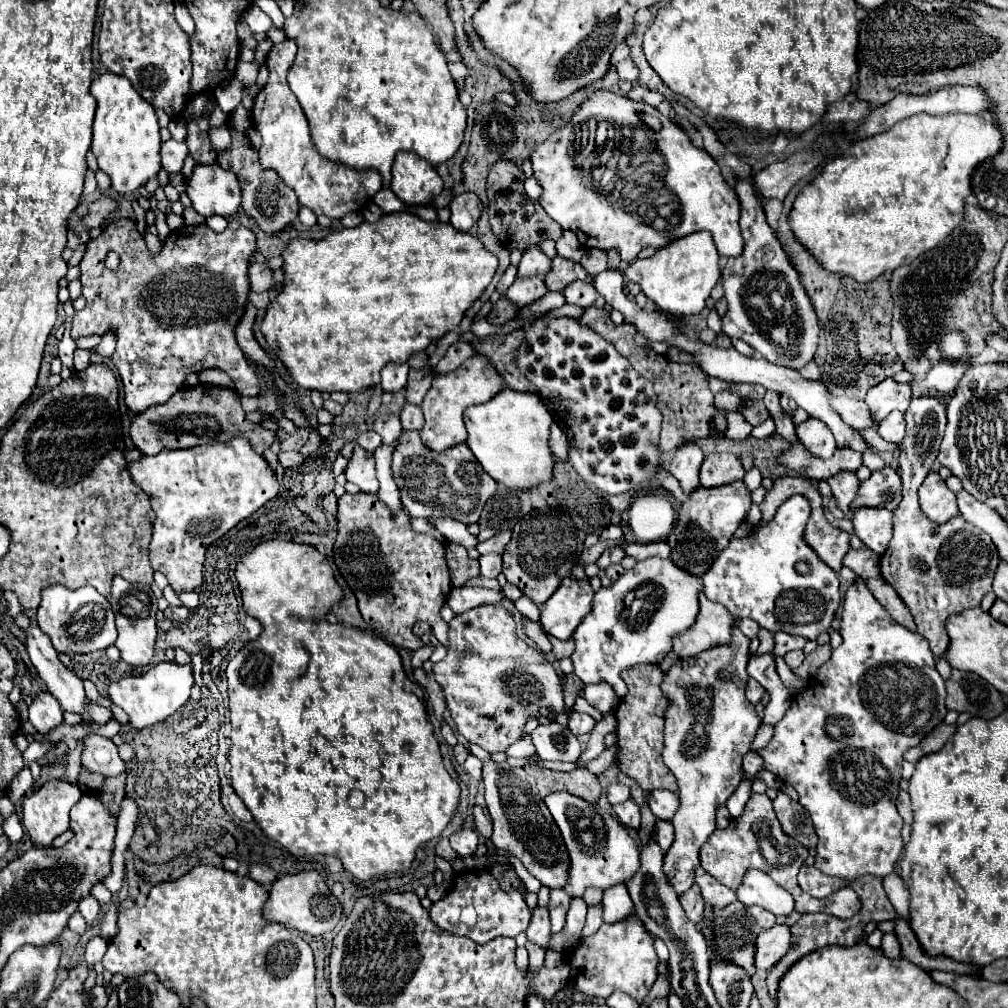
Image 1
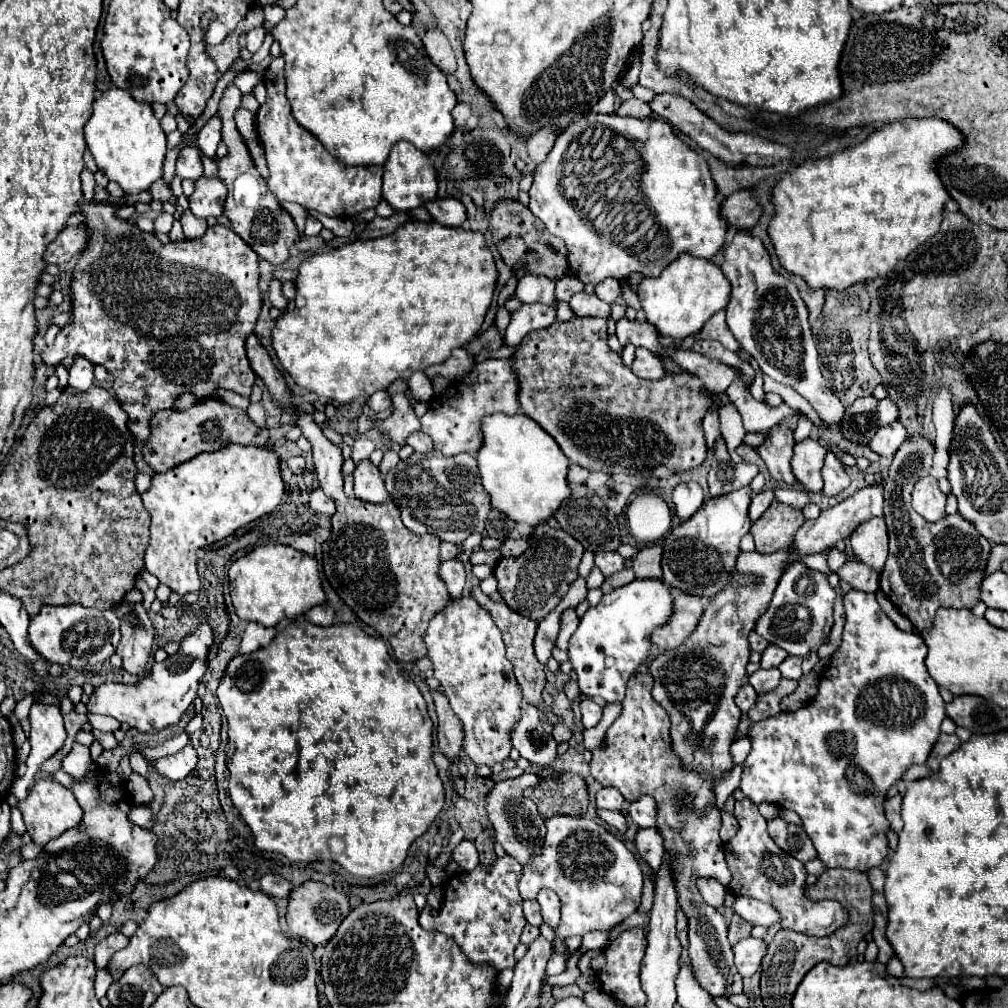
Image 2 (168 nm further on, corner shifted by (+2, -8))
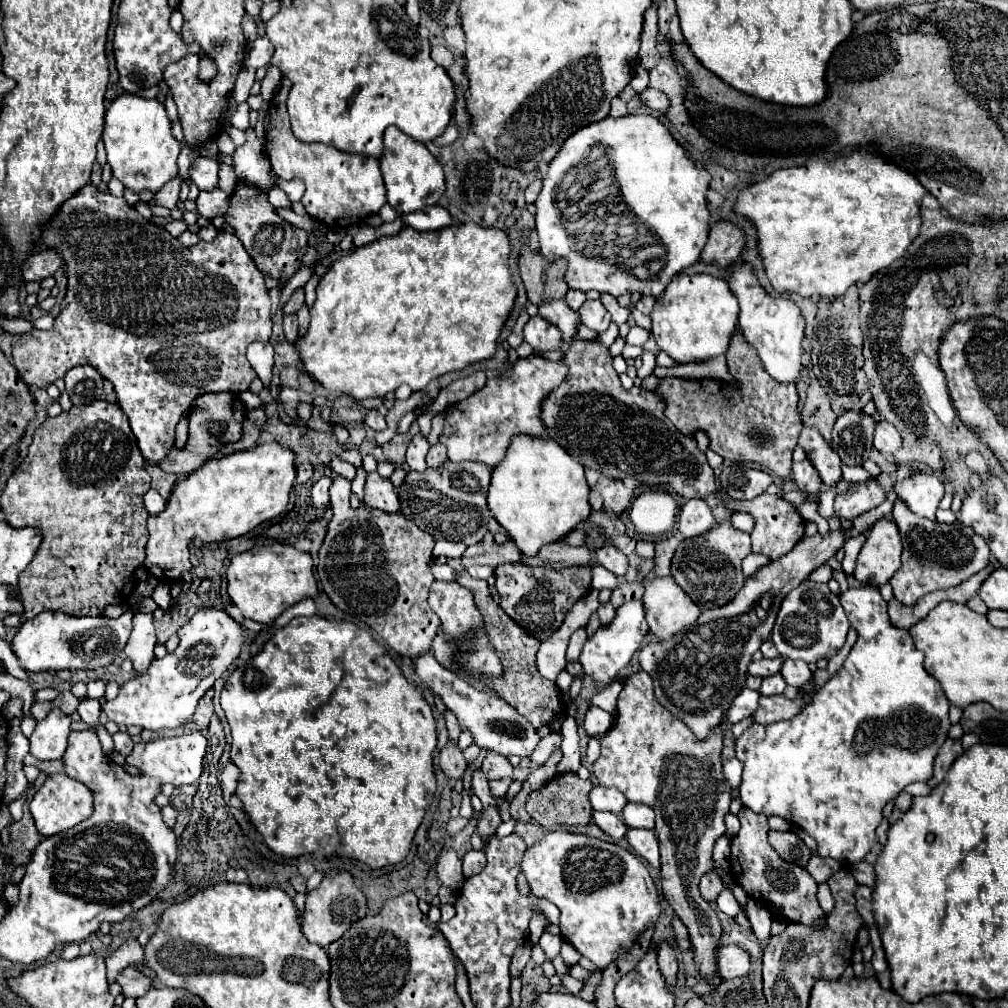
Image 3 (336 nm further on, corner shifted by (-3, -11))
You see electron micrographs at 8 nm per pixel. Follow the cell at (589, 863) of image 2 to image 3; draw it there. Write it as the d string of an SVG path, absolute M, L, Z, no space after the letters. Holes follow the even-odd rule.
M550 831L534 847L530 847L530 857L522 857L522 871L528 879L530 893L534 897L552 901L560 909L562 937L572 943L580 955L588 957L598 969L608 967L608 963L612 963L618 953L630 949L636 935L660 915L658 891L646 865L616 843L600 841L582 833Z

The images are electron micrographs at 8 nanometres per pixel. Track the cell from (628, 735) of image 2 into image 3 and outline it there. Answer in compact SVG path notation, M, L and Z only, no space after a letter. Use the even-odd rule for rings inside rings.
M638 671L630 675L624 681L624 687L618 695L618 717L614 727L606 733L606 737L600 739L602 753L600 759L594 763L594 775L602 787L616 787L624 793L628 801L640 801L646 803L654 809L656 813L656 835L660 841L660 855L662 855L662 891L666 901L672 905L676 915L682 919L682 923L688 927L692 947L694 947L694 963L700 973L700 977L712 981L720 979L718 977L718 963L714 961L714 953L718 953L720 947L720 937L722 937L722 923L718 913L710 907L706 899L702 899L698 881L702 879L704 873L716 871L723 880L724 886L732 890L735 883L734 878L724 869L718 869L718 865L712 859L714 851L714 841L724 835L726 825L724 825L724 815L730 809L730 783L722 775L722 729L714 729L714 733L708 735L706 741L698 741L694 733L676 717L664 709L652 689L652 679L646 671Z

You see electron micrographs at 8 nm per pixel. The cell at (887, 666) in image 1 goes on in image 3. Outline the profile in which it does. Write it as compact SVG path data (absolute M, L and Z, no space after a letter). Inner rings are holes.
M864 585L864 587L858 587L858 589L848 589L846 593L840 595L840 603L846 611L846 617L850 621L850 627L856 629L858 633L858 641L854 643L850 655L846 657L844 665L836 671L836 675L824 685L818 689L818 693L814 695L812 703L808 703L800 715L796 715L794 719L788 719L788 721L778 721L778 723L770 723L770 725L758 725L754 723L750 729L746 729L738 739L736 739L736 757L742 761L744 765L744 771L742 771L742 783L740 783L740 801L744 807L756 811L756 813L762 813L766 817L770 815L778 815L786 821L790 821L792 825L798 825L802 827L810 837L816 839L818 843L818 849L816 853L820 857L832 857L836 859L838 863L846 865L848 861L848 867L864 861L864 857L878 845L878 837L876 837L876 827L882 823L882 809L884 805L894 799L908 783L914 783L914 781L928 781L932 777L932 763L934 763L934 757L938 753L938 749L942 747L942 743L946 741L948 737L948 729L950 729L950 719L948 719L948 701L946 701L946 695L942 693L938 681L934 677L930 677L930 673L926 673L924 669L924 657L922 657L922 651L914 649L914 643L910 641L910 633L906 629L898 629L890 623L888 619L888 613L886 613L886 601L880 597L880 591L876 587L870 587L870 585ZM892 743L910 743L910 749L904 749L904 747L898 747L898 745L892 745Z

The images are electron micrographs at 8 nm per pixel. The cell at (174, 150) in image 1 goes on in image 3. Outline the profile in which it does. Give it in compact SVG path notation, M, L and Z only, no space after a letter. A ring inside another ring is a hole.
M198 157L192 163L188 175L190 175L190 181L198 185L200 191L210 191L218 185L218 161Z

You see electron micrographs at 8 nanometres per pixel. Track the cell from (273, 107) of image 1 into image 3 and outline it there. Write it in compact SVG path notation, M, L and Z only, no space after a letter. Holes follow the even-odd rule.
M282 77L280 89L270 101L270 129L266 131L266 155L274 173L282 179L302 179L306 185L302 205L308 215L322 221L328 227L348 229L356 223L362 223L368 215L380 211L386 203L386 189L380 173L380 161L364 155L342 153L332 145L322 143L304 143L298 141L290 129L290 119L286 111L286 97L290 91L290 79Z

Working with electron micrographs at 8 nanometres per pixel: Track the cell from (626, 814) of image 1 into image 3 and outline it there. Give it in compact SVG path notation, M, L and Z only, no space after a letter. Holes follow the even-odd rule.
M594 811L592 813L592 821L602 829L606 831L612 839L622 839L626 835L626 823L614 815L614 813L604 813L604 811Z

